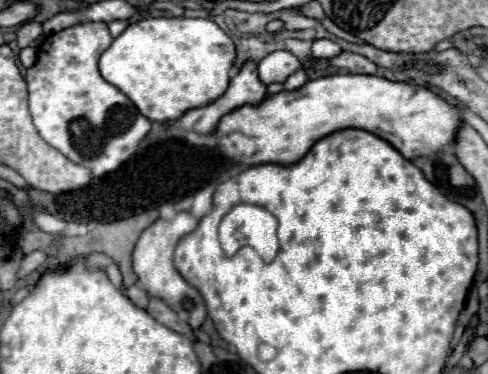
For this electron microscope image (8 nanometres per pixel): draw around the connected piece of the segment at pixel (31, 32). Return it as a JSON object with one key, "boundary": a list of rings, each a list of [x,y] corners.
{"boundary":[[[36,21],[24,23],[24,25],[18,29],[18,47],[20,47],[20,49],[30,47],[30,43],[40,37],[40,33],[42,33],[42,25],[40,25],[40,23],[36,23]]]}

